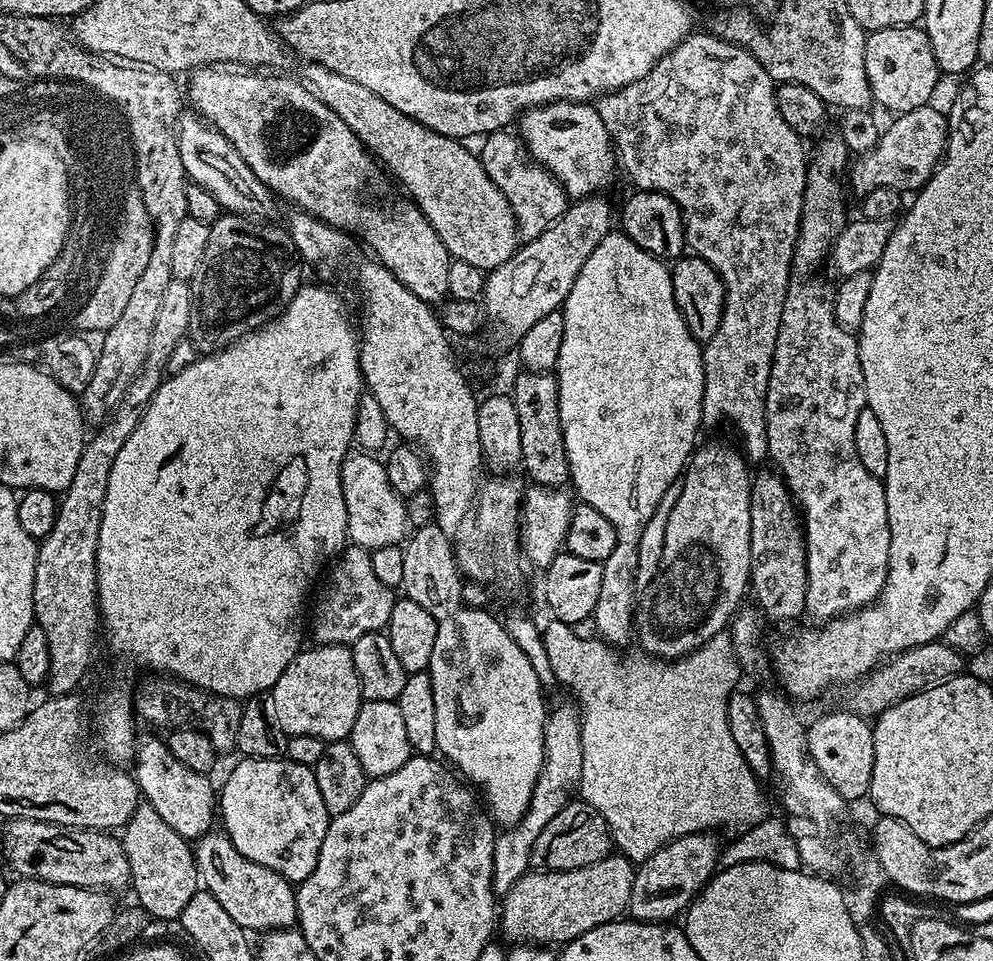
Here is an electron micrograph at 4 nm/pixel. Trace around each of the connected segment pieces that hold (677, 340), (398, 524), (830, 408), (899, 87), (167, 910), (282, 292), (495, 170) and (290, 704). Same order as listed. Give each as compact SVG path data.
M609 230L594 246L590 258L578 270L578 278L574 278L574 286L570 286L570 294L564 299L562 305L564 313L564 325L562 326L562 346L558 350L558 362L554 369L556 385L558 386L558 414L562 422L562 438L566 442L566 458L570 466L570 484L575 495L581 501L594 510L601 512L614 526L616 531L616 545L610 558L602 561L602 587L598 593L598 606L594 606L591 619L596 624L596 635L605 644L619 645L619 640L624 640L634 628L634 609L638 603L638 588L636 592L636 576L640 572L638 566L638 542L642 538L642 530L646 528L646 522L654 516L654 510L658 510L658 502L662 502L662 494L670 490L672 484L681 479L682 473L688 467L688 461L692 459L694 449L697 447L696 435L702 429L704 419L704 350L701 341L690 334L682 314L678 310L678 302L674 302L674 286L669 265L660 257L642 250L638 242L634 242L623 230Z
M363 450L348 451L342 462L342 498L346 498L348 540L355 547L371 550L400 544L405 539L410 528L406 500L390 486L383 459Z
M836 134L826 137L807 161L808 181L804 187L802 218L792 259L792 281L788 283L778 342L774 346L764 415L767 459L776 463L773 464L775 471L784 477L784 485L802 513L804 542L808 545L804 612L812 615L816 622L847 616L849 612L857 612L859 608L873 604L880 597L890 562L890 518L886 510L884 482L881 477L868 473L866 466L862 466L858 459L858 450L854 450L854 426L858 423L858 414L862 414L868 403L862 378L860 342L836 320L833 285L811 276L820 263L825 263L832 244L846 225L844 188L846 192L846 169L849 164L848 147Z
M905 26L903 28L883 28L877 32L867 33L866 58L864 69L870 82L873 101L884 108L889 108L892 114L909 112L929 103L936 92L936 83L942 79L942 73L934 56L930 38L920 26Z
M141 802L124 824L122 843L126 862L130 862L130 888L136 891L135 903L154 919L179 920L186 902L194 898L202 884L193 845L180 837L178 830L173 830L147 802Z
M221 214L210 225L210 242L206 255L202 257L200 273L192 284L192 309L187 339L192 341L197 353L211 354L229 348L237 340L249 336L251 332L275 320L287 308L302 287L300 267L302 261L296 251L291 236L276 222L265 222L251 216Z
M508 130L489 132L483 137L481 144L484 145L478 148L478 155L490 182L494 182L494 186L498 186L498 190L506 194L506 202L510 202L514 210L519 239L527 242L538 238L538 234L542 234L563 216L568 209L570 197L547 168L530 158L520 136L511 136L510 133Z
M316 644L311 647L305 647L293 658L290 666L282 670L282 678L278 678L278 682L270 689L271 719L287 737L314 734L314 738L322 738L326 742L348 740L352 734L354 718L358 718L358 710L362 703L351 647L342 644Z

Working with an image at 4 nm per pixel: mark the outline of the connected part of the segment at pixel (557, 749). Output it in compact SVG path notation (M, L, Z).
M575 703L560 704L556 709L547 713L544 722L544 761L534 786L534 794L530 798L530 806L526 814L517 824L497 831L494 842L494 874L492 888L497 897L503 898L530 870L534 842L538 842L538 834L546 830L547 824L561 810L577 799L580 783L582 782L582 734L580 733L580 710Z

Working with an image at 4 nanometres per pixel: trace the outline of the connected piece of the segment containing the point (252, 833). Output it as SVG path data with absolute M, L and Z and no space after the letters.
M293 760L239 761L232 768L232 773L224 780L224 789L218 792L218 816L224 825L223 831L234 842L238 854L242 854L250 862L258 862L258 866L266 866L282 878L299 882L310 878L314 866L318 862L318 854L322 850L322 842L326 838L329 815L326 805L322 803L322 793L318 790L316 773L313 769L294 763Z

